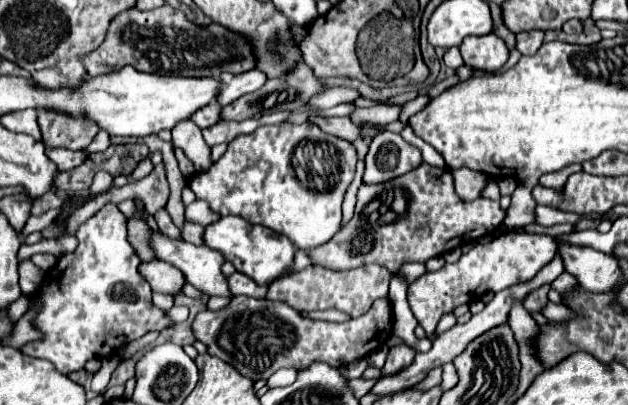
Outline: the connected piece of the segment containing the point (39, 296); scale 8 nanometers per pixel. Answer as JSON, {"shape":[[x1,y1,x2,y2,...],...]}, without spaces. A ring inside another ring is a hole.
{"shape":[[107,204,101,212,83,222,75,238,79,242,77,248,61,256,57,266,47,272,41,288,29,294,29,306,39,308,33,326,43,338,27,342,21,348,25,356,53,362,61,374,75,372,85,360,97,358,99,348,95,342,113,342,115,350,147,332,161,332,173,326,167,312,151,302,151,288,137,272,141,260,127,242,127,218,115,204],[111,326,117,326,117,332],[83,348,87,352,79,354]]}

